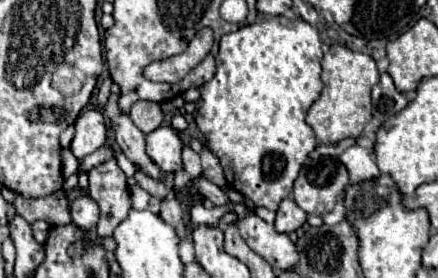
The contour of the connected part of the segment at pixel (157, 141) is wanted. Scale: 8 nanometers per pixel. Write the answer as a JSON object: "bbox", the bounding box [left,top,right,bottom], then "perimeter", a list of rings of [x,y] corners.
{"bbox":[146,127,182,171],"perimeter":[[[158,127],[146,135],[146,153],[164,171],[178,171],[182,167],[182,141],[172,127]]]}

